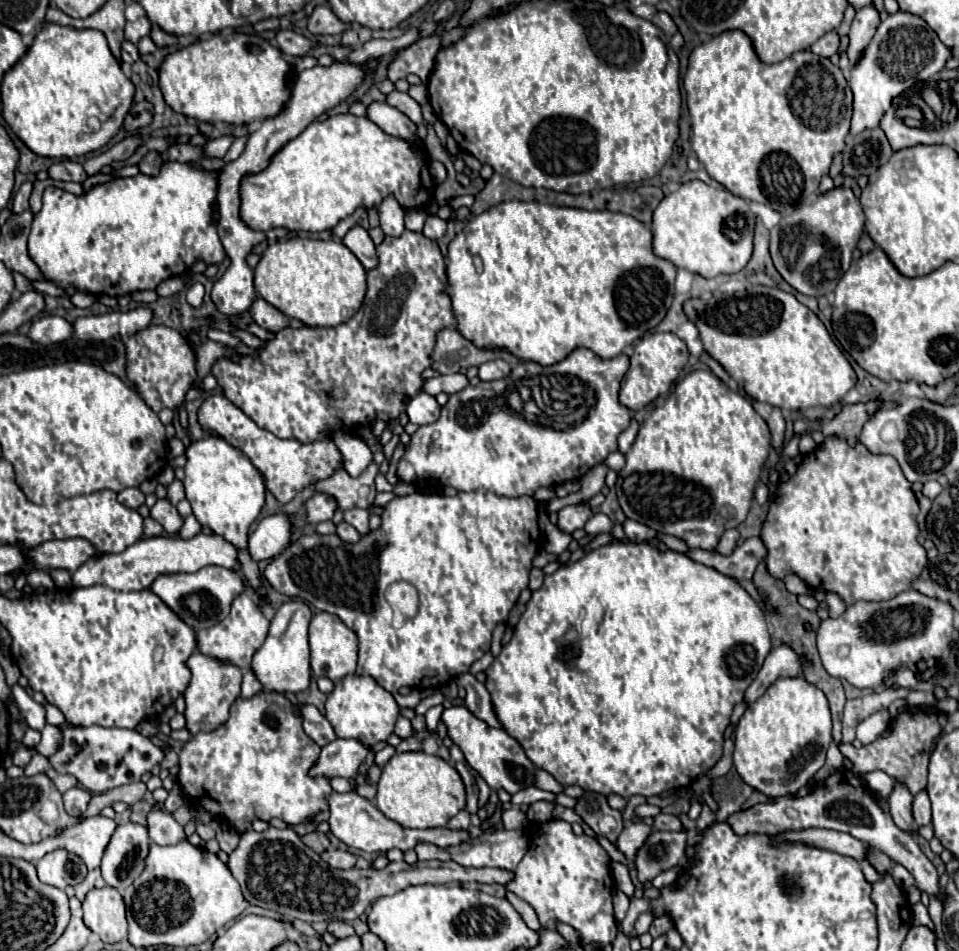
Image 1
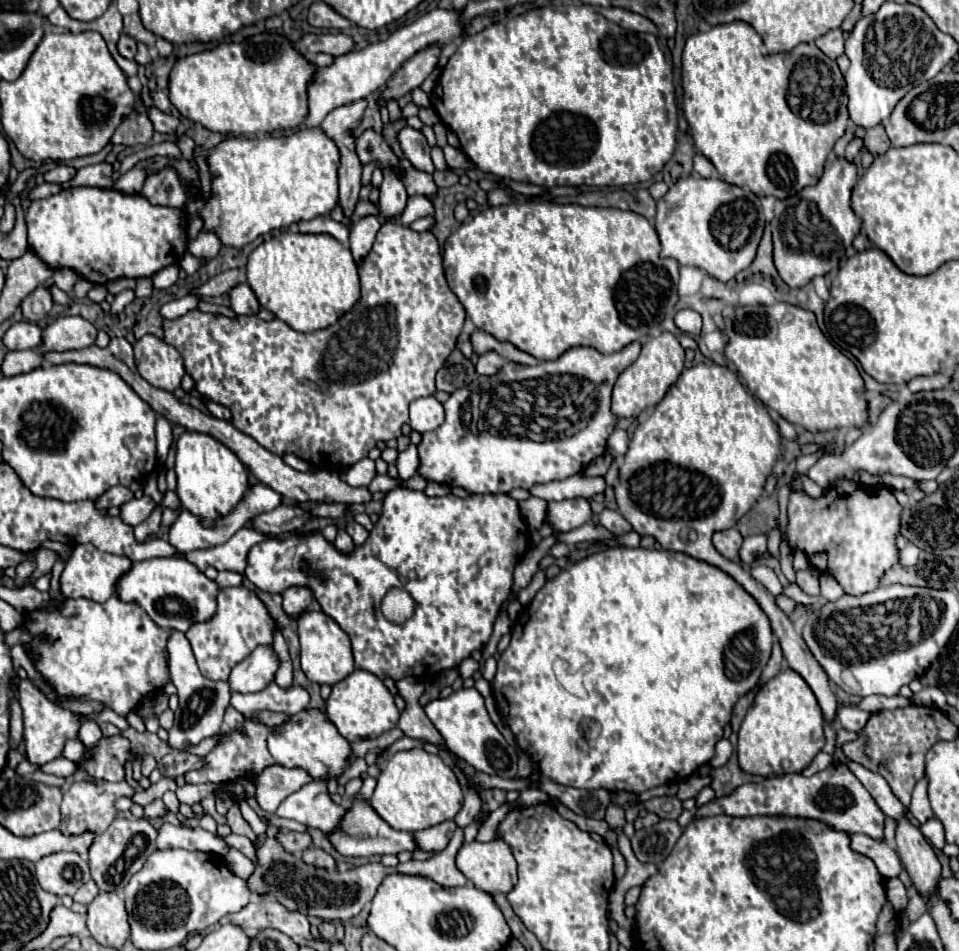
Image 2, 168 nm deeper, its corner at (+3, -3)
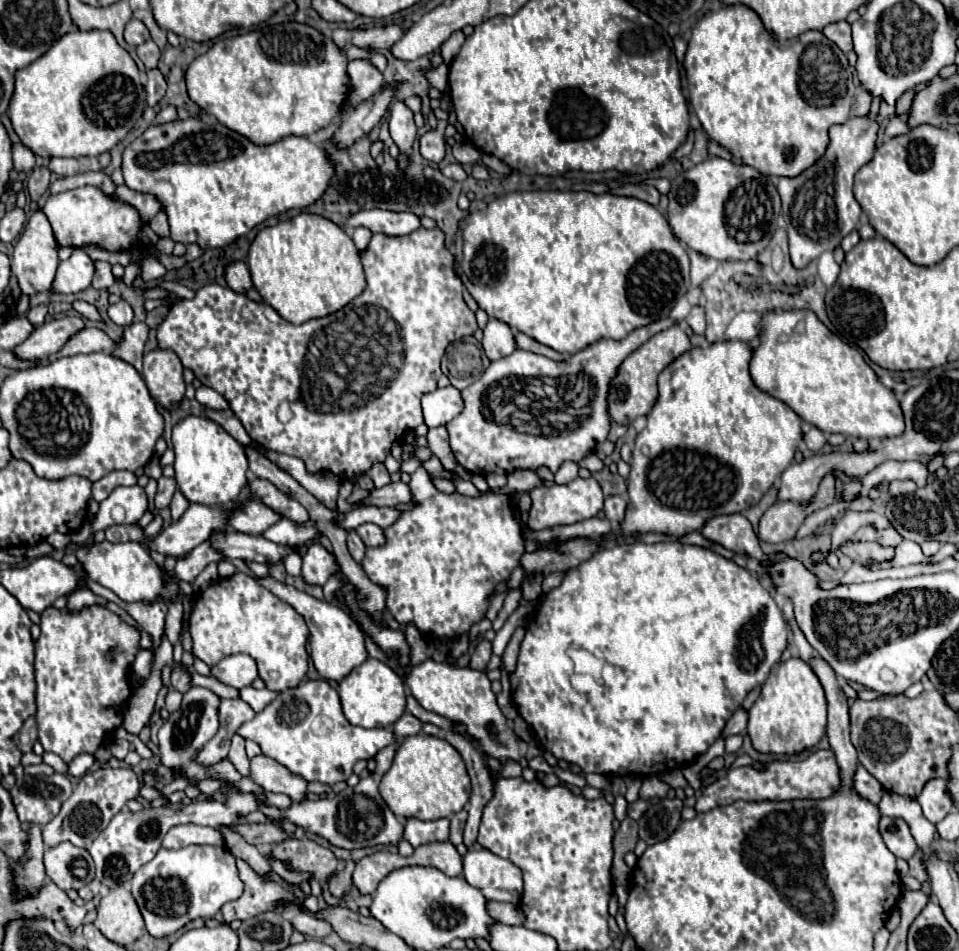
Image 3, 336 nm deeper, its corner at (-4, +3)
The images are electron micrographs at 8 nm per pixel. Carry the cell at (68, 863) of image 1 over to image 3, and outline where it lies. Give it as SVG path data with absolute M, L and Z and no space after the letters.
M64 841L44 853L46 875L64 891L80 889L94 879L94 861L86 849Z

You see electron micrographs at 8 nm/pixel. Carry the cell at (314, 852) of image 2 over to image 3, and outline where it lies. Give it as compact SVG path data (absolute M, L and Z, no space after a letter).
M288 837L272 847L272 859L292 865L296 871L310 871L318 881L330 877L338 865L338 859L330 849L320 847L310 839Z

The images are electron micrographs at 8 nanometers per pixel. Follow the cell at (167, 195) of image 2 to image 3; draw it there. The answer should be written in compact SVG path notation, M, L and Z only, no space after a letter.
M118 185L114 191L114 197L126 205L132 205L138 211L144 225L150 223L150 219L160 211L160 203L156 201L156 197L148 197L144 193L130 191L126 185Z

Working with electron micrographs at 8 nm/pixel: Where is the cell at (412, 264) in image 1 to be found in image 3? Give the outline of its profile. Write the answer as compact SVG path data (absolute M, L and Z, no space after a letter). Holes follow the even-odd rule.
M420 227L416 233L410 233L404 237L374 235L370 239L368 247L360 253L360 257L362 257L362 265L364 265L366 281L368 281L366 289L356 299L352 299L346 307L342 307L340 311L336 311L328 317L310 319L302 325L292 325L292 323L284 321L270 305L252 301L242 293L236 293L228 287L220 287L220 285L212 283L212 285L200 287L192 299L180 299L178 303L174 303L170 307L166 319L156 327L158 347L174 351L178 355L180 363L186 369L190 369L196 375L196 379L202 381L202 385L216 389L228 401L230 409L236 413L236 417L242 421L246 433L254 441L258 441L264 447L274 449L278 453L286 453L286 455L302 459L308 473L326 473L328 471L328 473L338 475L342 479L348 479L352 475L360 475L360 473L368 471L374 463L382 463L390 455L390 449L394 443L402 441L408 431L414 431L418 425L424 423L422 409L420 409L420 397L424 393L436 389L436 381L442 375L440 359L442 359L446 347L456 339L462 339L466 335L474 335L474 331L478 329L474 311L468 309L468 305L464 303L464 297L462 297L464 285L454 271L454 255L444 247L444 233L438 227L436 229ZM282 401L288 401L290 409L292 409L292 419L288 423L280 423L276 419L276 409Z

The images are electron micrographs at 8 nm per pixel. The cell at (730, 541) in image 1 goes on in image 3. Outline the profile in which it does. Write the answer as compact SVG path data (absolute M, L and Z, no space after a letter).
M740 513L716 515L704 523L700 533L706 539L720 543L734 553L744 551L750 557L760 557L760 553L762 553L758 537L752 531L750 521L746 517L742 517Z

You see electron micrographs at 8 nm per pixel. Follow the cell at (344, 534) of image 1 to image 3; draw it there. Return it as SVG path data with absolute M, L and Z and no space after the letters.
M350 531L350 533L348 533L348 551L350 551L350 555L354 557L354 561L360 563L360 561L364 559L366 547L364 547L362 539L356 535L356 531Z

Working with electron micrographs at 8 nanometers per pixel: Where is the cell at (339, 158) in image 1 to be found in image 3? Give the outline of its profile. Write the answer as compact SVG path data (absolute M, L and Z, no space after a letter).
M194 117L150 125L122 153L124 183L134 191L154 195L160 201L162 211L168 215L170 239L184 245L196 243L202 249L226 247L272 215L292 207L304 209L312 205L320 193L324 193L328 173L332 173L332 163L326 153L306 137L290 135L272 145L254 145L222 123L212 125Z

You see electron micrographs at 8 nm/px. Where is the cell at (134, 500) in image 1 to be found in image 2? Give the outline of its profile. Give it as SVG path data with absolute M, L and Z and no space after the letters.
M111 487L109 491L105 491L105 495L101 495L101 499L97 499L97 507L109 507L109 505L115 505L115 507L121 507L123 503L131 501L133 499L133 493L127 489L127 487Z

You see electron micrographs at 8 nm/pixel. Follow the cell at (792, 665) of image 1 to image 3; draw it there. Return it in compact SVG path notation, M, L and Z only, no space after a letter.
M738 709L726 723L724 731L722 731L722 737L730 737L730 735L736 735L736 733L744 733L746 729L746 721L748 721L748 713L744 709Z

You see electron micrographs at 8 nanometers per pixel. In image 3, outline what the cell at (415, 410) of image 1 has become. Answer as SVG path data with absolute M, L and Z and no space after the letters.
M448 385L444 389L426 393L422 397L422 409L424 409L424 423L428 427L440 427L452 421L456 415L460 415L460 411L464 409L464 401L460 397L460 391Z

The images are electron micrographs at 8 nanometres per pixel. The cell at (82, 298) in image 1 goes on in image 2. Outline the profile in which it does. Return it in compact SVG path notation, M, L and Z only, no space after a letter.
M57 269L53 273L53 281L59 289L63 289L67 295L73 295L73 285L77 281L77 273L69 271L69 269Z

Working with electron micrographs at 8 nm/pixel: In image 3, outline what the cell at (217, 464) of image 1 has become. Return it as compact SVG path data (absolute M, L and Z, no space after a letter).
M196 415L182 419L172 429L172 445L176 453L176 483L190 503L202 503L210 507L228 505L248 483L248 459L242 445L212 419Z

